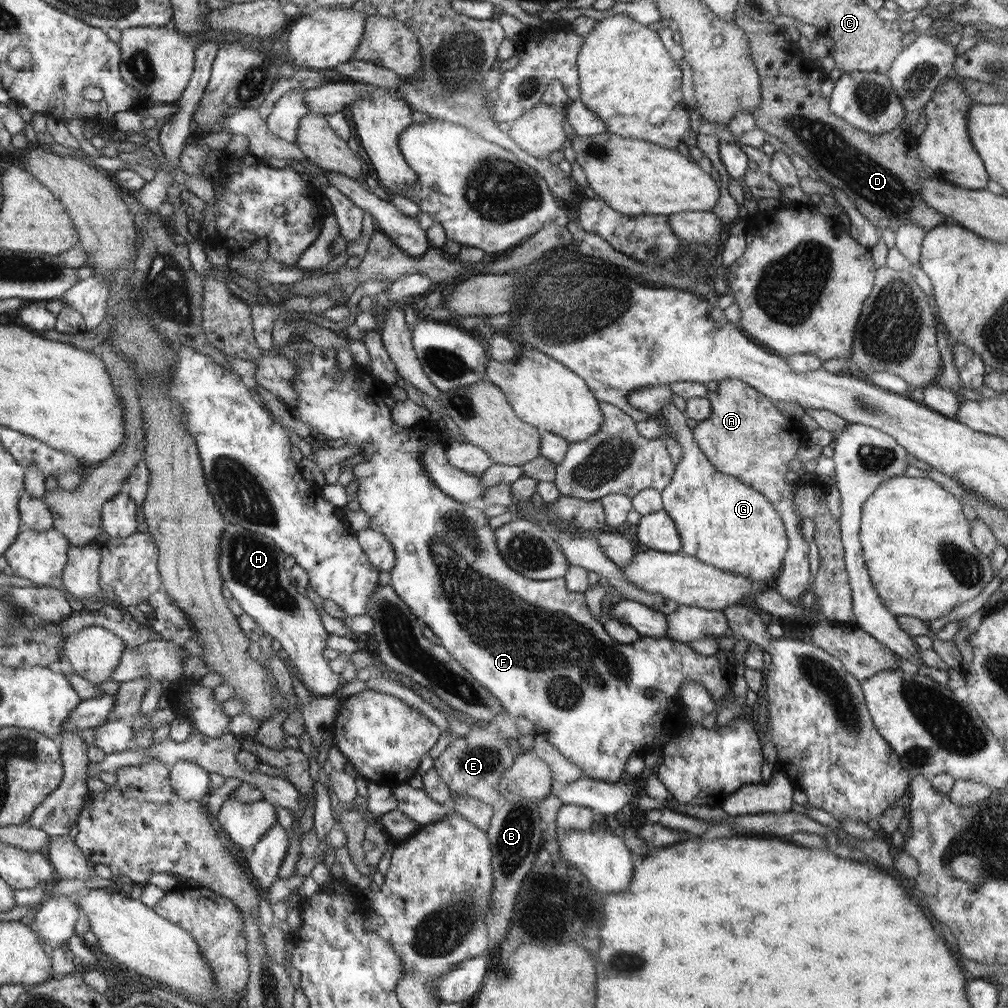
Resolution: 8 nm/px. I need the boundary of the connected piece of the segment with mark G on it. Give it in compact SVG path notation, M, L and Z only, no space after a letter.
M666 402L662 406L662 418L672 426L674 439L680 443L683 453L673 482L662 492L663 509L645 516L641 516L636 525L636 540L645 548L655 551L676 553L682 552L697 557L698 560L720 568L724 572L733 572L754 582L766 582L774 574L780 572L784 554L789 550L789 538L786 538L784 520L776 506L757 489L742 484L738 478L718 472L693 437L693 429L688 427L689 417L684 411L678 410L673 402Z

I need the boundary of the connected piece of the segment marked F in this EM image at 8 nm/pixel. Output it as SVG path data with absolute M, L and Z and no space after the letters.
M295 337L290 340L289 344L300 343L300 349L306 356L310 352L309 360L300 358L294 360L296 364L296 377L294 377L293 387L296 392L296 402L298 407L292 407L296 410L296 414L306 424L309 424L313 429L316 429L320 434L328 437L330 440L338 440L342 438L347 443L356 445L362 456L368 458L364 464L358 464L352 467L352 480L357 482L359 487L357 492L357 500L360 503L362 511L369 516L369 527L381 532L392 545L396 555L394 568L390 571L391 580L390 586L394 588L396 594L409 606L410 612L414 616L420 618L426 626L439 638L440 644L452 654L452 656L480 683L485 686L498 700L508 713L518 717L528 718L532 720L535 726L536 734L545 735L547 741L556 747L568 760L571 760L575 765L578 765L586 777L595 778L596 780L606 782L616 782L621 778L624 771L624 766L628 762L628 758L632 754L638 754L639 750L644 746L651 746L663 734L671 735L674 739L681 729L684 729L688 724L684 717L678 691L680 685L687 680L699 682L708 690L710 696L718 702L724 700L724 696L728 696L733 691L734 682L734 665L732 662L724 664L716 657L716 655L705 656L694 651L690 644L683 643L668 637L649 637L641 636L633 644L624 644L614 640L608 636L602 620L596 620L591 615L586 604L586 599L583 592L574 592L566 584L563 577L554 580L530 580L530 577L522 576L522 573L516 572L510 568L498 552L495 530L488 526L488 522L484 518L484 514L478 510L477 505L462 503L454 500L442 492L440 488L434 485L434 481L430 481L430 474L426 473L426 469L422 467L421 452L430 443L445 444L444 439L438 441L439 428L441 423L430 418L423 422L417 422L413 426L398 426L391 417L391 410L386 406L384 400L377 395L374 390L370 390L370 384L366 384L362 380L362 376L356 372L356 366L348 368L346 372L342 372L338 366L337 354L334 349L322 349L314 346L307 340L306 337Z

